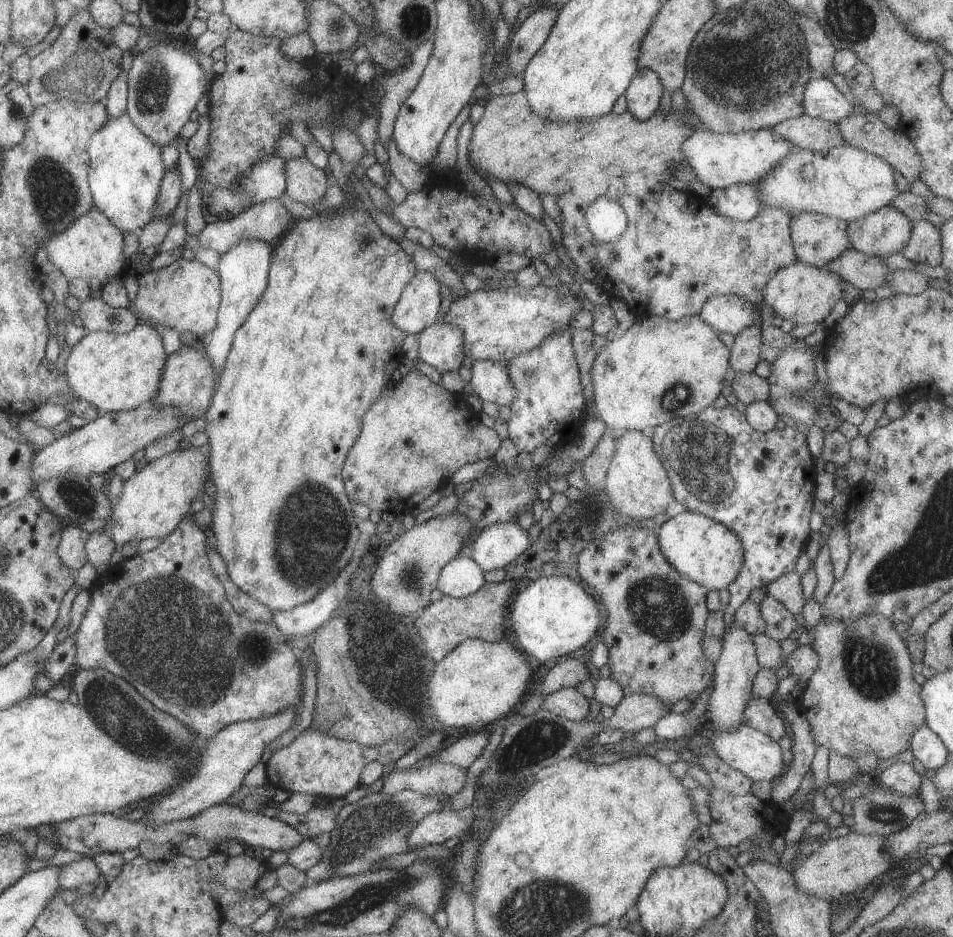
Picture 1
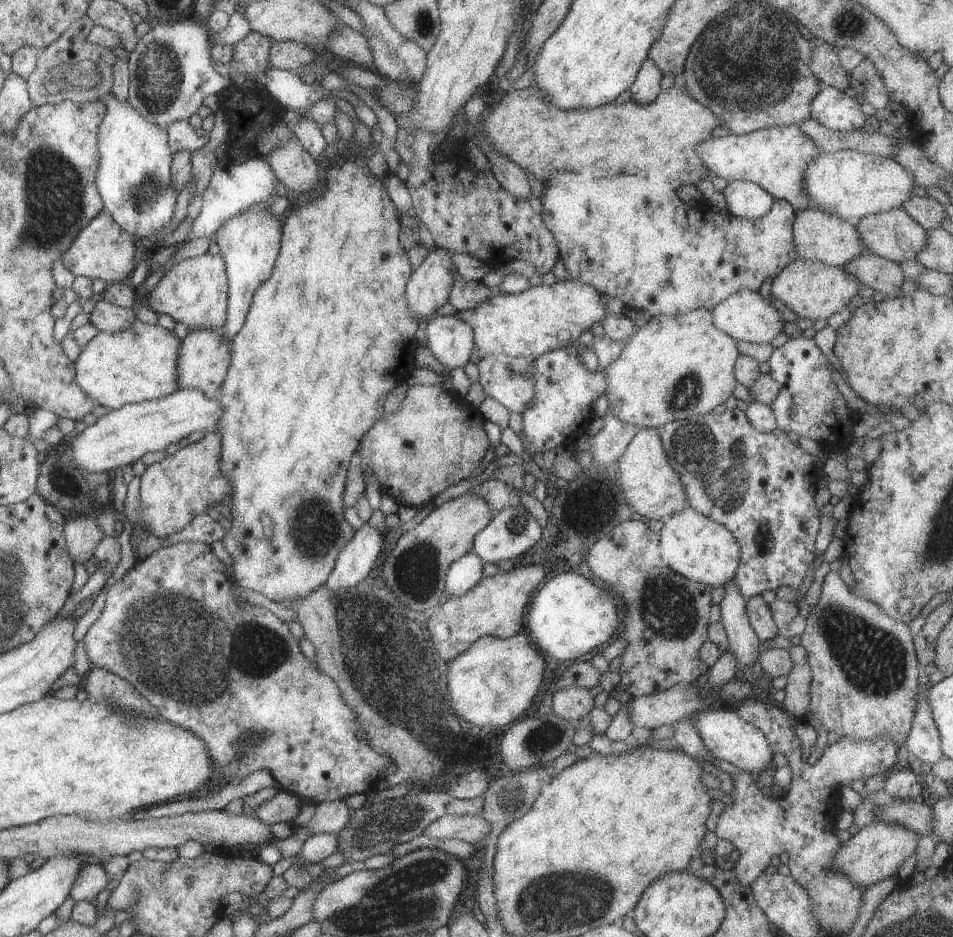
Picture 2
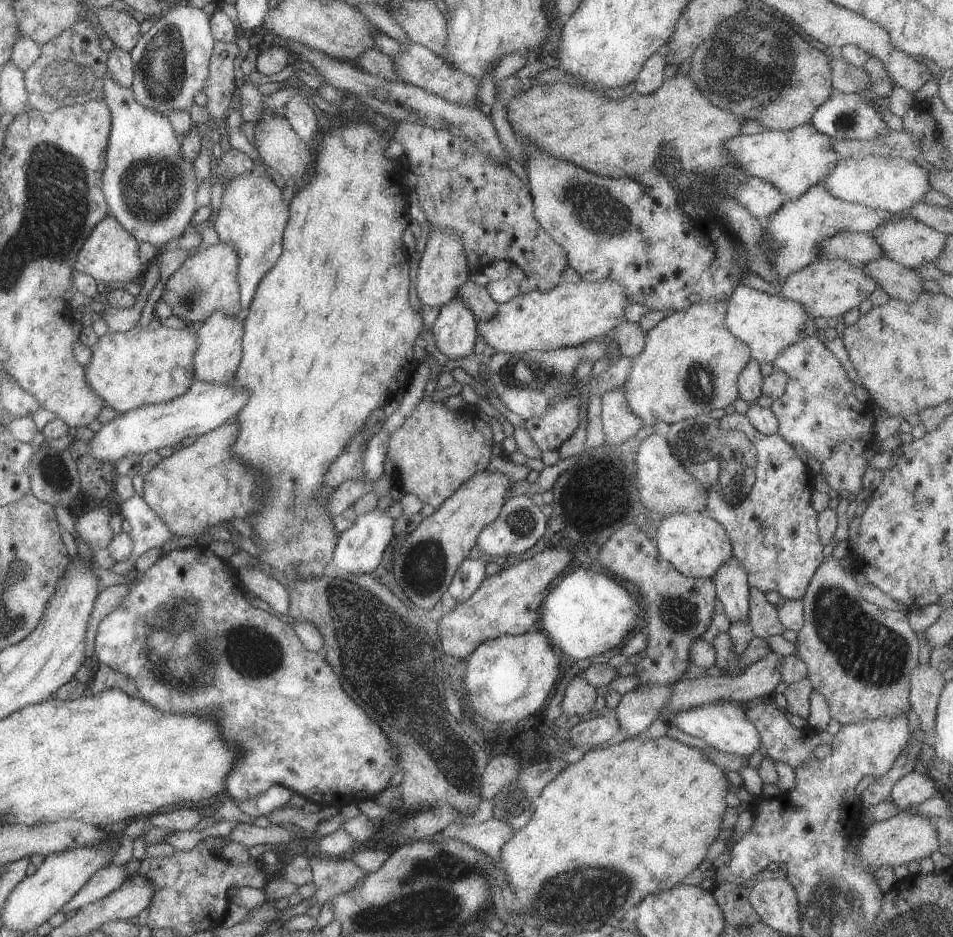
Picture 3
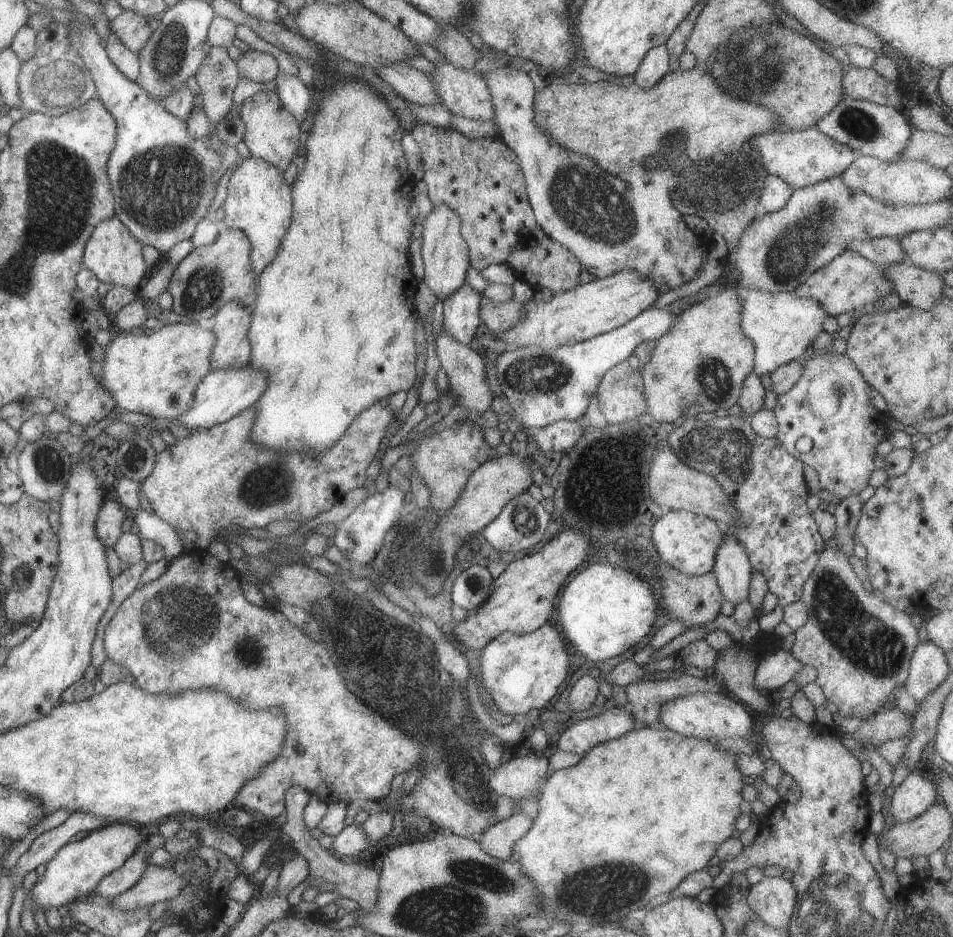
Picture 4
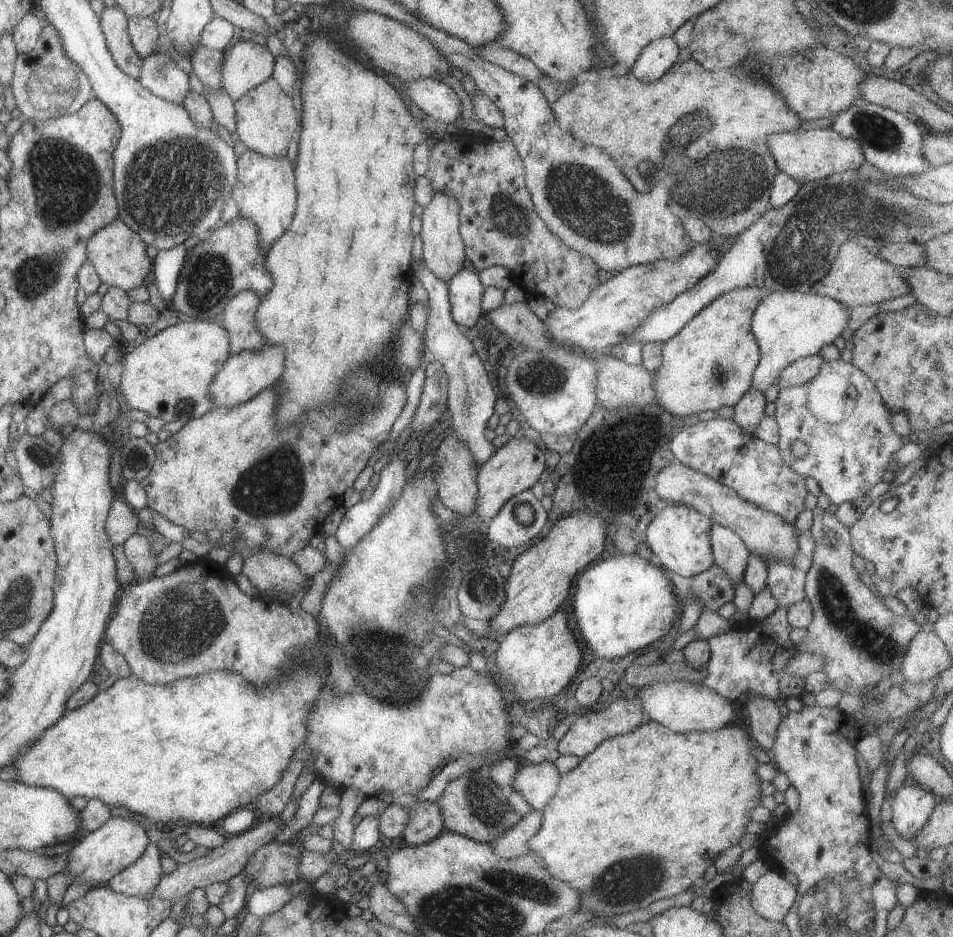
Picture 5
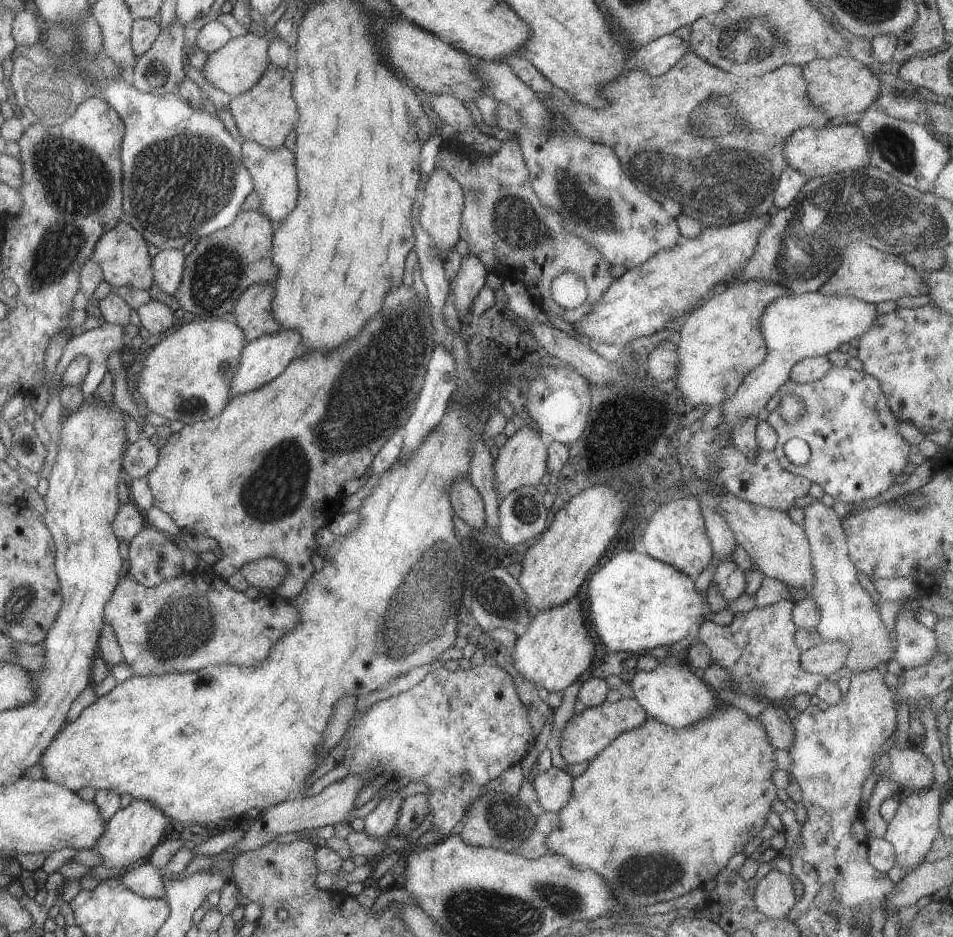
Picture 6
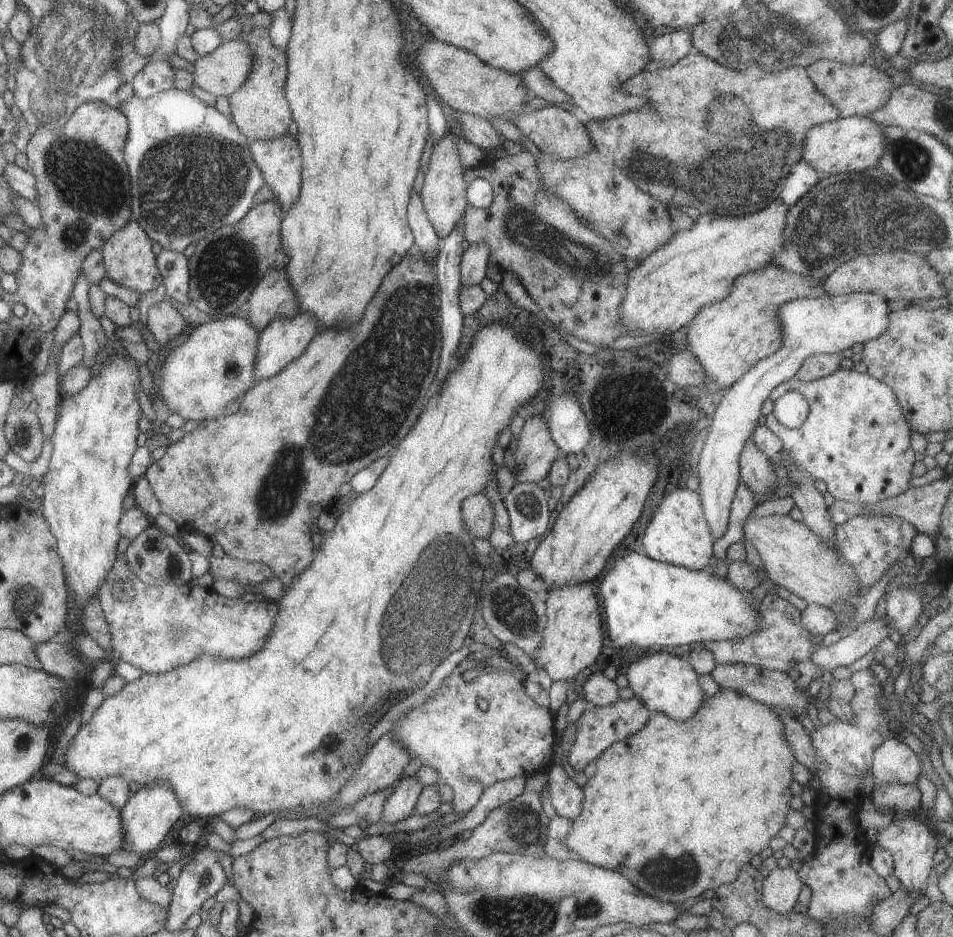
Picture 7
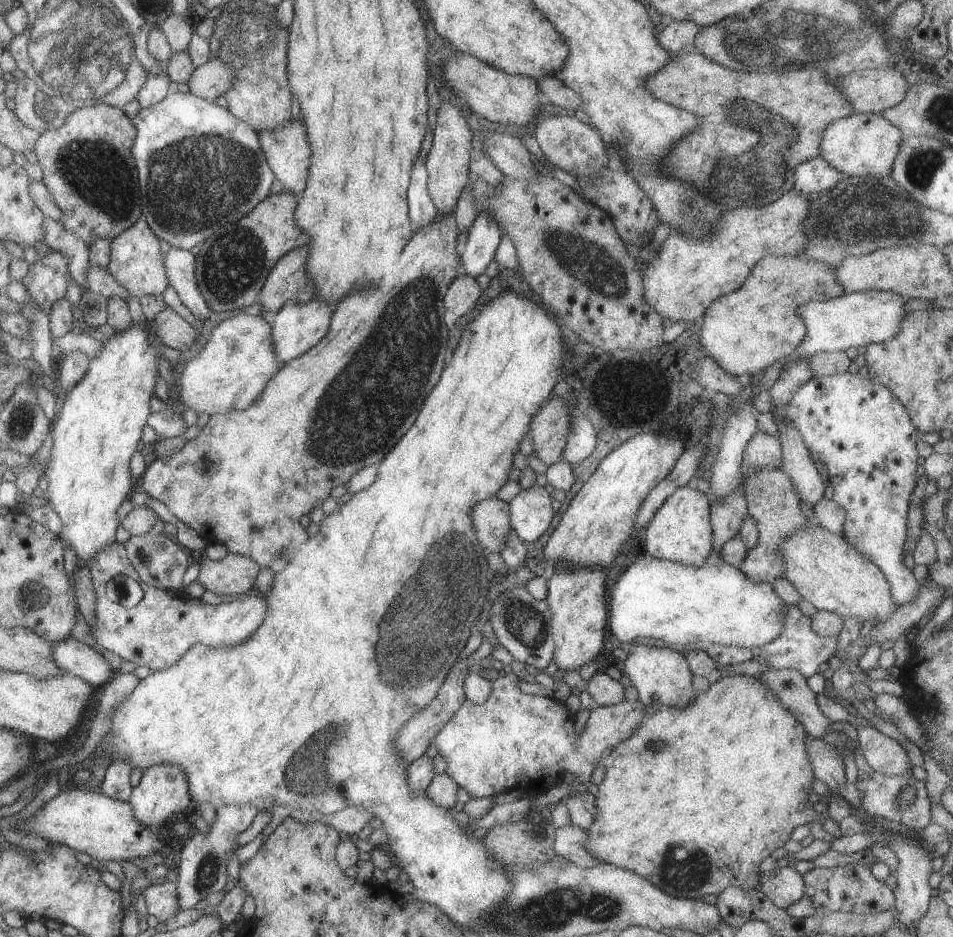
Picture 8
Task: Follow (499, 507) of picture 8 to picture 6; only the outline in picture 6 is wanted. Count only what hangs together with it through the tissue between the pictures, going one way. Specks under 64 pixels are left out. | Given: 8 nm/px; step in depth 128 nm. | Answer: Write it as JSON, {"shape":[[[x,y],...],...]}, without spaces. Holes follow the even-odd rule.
{"shape":[[[464,476],[464,480],[456,480],[456,484],[452,484],[448,498],[452,502],[456,515],[466,524],[476,529],[487,526],[483,498],[472,486],[469,476]]]}

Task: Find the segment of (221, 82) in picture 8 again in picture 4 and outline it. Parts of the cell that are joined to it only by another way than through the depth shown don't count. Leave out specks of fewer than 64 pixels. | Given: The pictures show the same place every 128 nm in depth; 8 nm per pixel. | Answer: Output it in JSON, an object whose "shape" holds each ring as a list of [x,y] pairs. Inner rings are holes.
{"shape":[[[253,49],[243,54],[244,56],[236,61],[240,78],[246,77],[253,82],[263,83],[279,76],[278,62],[274,56]]]}

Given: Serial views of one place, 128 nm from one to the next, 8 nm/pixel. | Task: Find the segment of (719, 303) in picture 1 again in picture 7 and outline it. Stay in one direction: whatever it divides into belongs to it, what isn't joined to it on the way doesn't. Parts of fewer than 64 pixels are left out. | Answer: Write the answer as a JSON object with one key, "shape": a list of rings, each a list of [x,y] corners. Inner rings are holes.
{"shape":[[[856,292],[848,295],[823,295],[803,297],[782,304],[778,310],[781,329],[781,348],[775,354],[760,360],[742,379],[726,390],[709,423],[709,434],[704,439],[704,449],[695,459],[698,467],[700,496],[703,514],[713,541],[719,540],[731,528],[729,519],[736,490],[741,480],[740,454],[749,437],[759,426],[762,405],[782,383],[792,379],[803,361],[816,354],[842,354],[854,344],[864,344],[876,339],[889,326],[888,302],[871,293]]]}

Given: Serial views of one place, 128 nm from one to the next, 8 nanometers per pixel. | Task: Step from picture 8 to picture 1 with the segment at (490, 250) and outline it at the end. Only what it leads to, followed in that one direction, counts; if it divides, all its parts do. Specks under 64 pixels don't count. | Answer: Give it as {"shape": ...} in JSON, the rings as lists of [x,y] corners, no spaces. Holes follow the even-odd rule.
{"shape":[[[436,323],[426,328],[420,336],[419,357],[442,375],[458,371],[463,365],[463,333],[452,324]]]}

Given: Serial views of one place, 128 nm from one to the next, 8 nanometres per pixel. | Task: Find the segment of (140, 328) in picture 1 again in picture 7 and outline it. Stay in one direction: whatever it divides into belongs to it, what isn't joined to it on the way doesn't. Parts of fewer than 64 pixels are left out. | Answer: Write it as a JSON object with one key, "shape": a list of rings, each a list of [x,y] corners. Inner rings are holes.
{"shape":[[[225,317],[224,320],[206,322],[194,328],[188,334],[188,340],[176,348],[166,350],[162,354],[162,364],[156,375],[156,396],[162,397],[164,405],[170,412],[178,414],[184,420],[196,422],[218,419],[229,416],[240,409],[241,401],[246,392],[256,384],[255,380],[255,357],[257,354],[257,341],[259,334],[247,320],[233,317]]]}

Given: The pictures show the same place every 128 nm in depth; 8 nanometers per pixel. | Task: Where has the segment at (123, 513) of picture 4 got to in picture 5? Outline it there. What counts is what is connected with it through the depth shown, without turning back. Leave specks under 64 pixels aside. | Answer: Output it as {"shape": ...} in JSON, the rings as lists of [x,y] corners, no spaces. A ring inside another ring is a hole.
{"shape":[[[122,498],[114,499],[112,508],[106,519],[106,532],[114,545],[123,545],[130,536],[137,532],[142,525],[138,520],[137,512]]]}

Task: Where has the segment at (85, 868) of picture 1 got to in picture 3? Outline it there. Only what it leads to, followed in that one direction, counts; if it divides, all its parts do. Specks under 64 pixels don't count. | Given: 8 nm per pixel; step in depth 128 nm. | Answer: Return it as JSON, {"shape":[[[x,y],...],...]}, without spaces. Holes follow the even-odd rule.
{"shape":[[[110,865],[98,870],[84,884],[84,887],[61,909],[61,912],[68,914],[71,911],[78,911],[85,905],[97,902],[114,890],[120,889],[128,878],[124,865]]]}

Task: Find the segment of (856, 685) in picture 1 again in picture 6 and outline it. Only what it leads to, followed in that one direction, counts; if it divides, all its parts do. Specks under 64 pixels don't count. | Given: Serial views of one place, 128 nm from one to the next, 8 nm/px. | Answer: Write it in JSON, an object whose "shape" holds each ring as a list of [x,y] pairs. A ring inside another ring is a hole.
{"shape":[[[817,499],[803,511],[803,528],[809,540],[814,568],[814,584],[808,591],[820,608],[821,617],[817,626],[820,638],[823,642],[840,641],[848,646],[848,658],[844,666],[850,669],[852,675],[868,672],[882,662],[888,663],[894,658],[896,642],[884,625],[879,608],[872,602],[872,596],[856,576],[856,565],[850,560],[840,516],[832,507],[826,507]]]}

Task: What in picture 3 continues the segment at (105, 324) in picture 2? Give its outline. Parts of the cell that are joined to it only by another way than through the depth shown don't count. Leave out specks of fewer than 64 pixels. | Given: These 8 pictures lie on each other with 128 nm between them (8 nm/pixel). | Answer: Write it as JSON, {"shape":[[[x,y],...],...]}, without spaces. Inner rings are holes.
{"shape":[[[155,259],[151,262],[146,274],[145,284],[140,294],[136,297],[136,305],[130,309],[118,309],[108,306],[104,312],[101,312],[104,321],[108,325],[109,332],[127,332],[129,329],[135,328],[140,321],[142,311],[147,303],[148,296],[156,283],[161,279],[162,264]]]}

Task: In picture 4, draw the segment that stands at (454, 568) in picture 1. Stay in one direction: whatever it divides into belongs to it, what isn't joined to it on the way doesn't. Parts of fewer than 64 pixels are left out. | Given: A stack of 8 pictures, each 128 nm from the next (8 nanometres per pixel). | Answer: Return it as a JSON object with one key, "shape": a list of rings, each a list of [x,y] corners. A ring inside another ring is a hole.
{"shape":[[[475,564],[462,571],[454,578],[452,599],[453,604],[464,610],[476,610],[480,604],[488,600],[494,588],[494,579],[488,567]]]}

